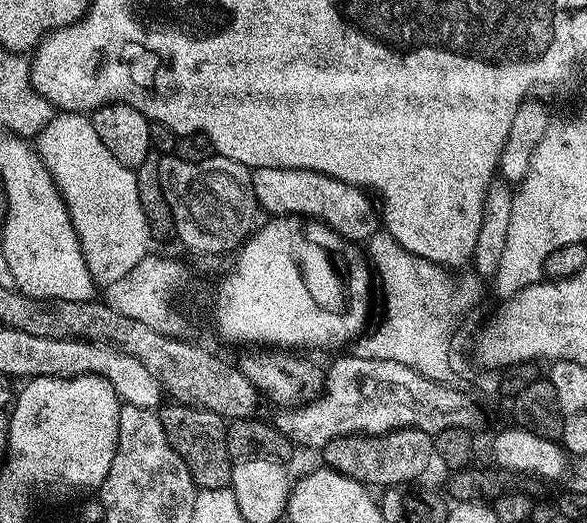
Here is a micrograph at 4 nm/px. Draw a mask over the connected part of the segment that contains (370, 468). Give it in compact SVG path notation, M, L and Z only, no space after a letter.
M408 426L385 434L343 434L322 447L323 465L360 481L365 488L403 486L415 483L434 462L433 435Z

